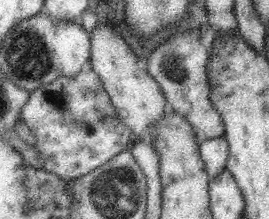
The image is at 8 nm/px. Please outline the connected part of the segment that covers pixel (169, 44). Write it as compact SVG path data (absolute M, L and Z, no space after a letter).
M181 29L170 35L169 39L157 45L151 53L146 55L145 71L159 86L166 103L171 111L182 115L193 130L197 141L203 138L219 137L223 133L220 114L213 109L209 102L209 88L207 73L207 51L201 45L201 32Z

